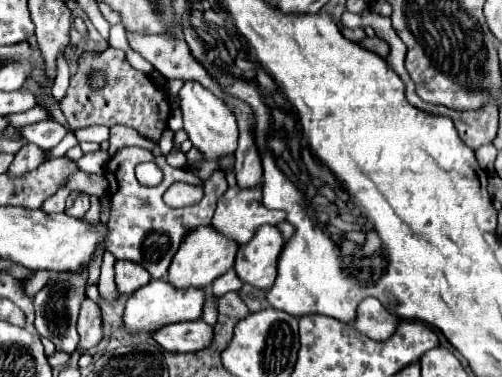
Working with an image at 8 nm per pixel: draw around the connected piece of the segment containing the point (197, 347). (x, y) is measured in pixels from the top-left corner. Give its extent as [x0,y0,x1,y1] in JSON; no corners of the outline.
[153,321,213,353]

